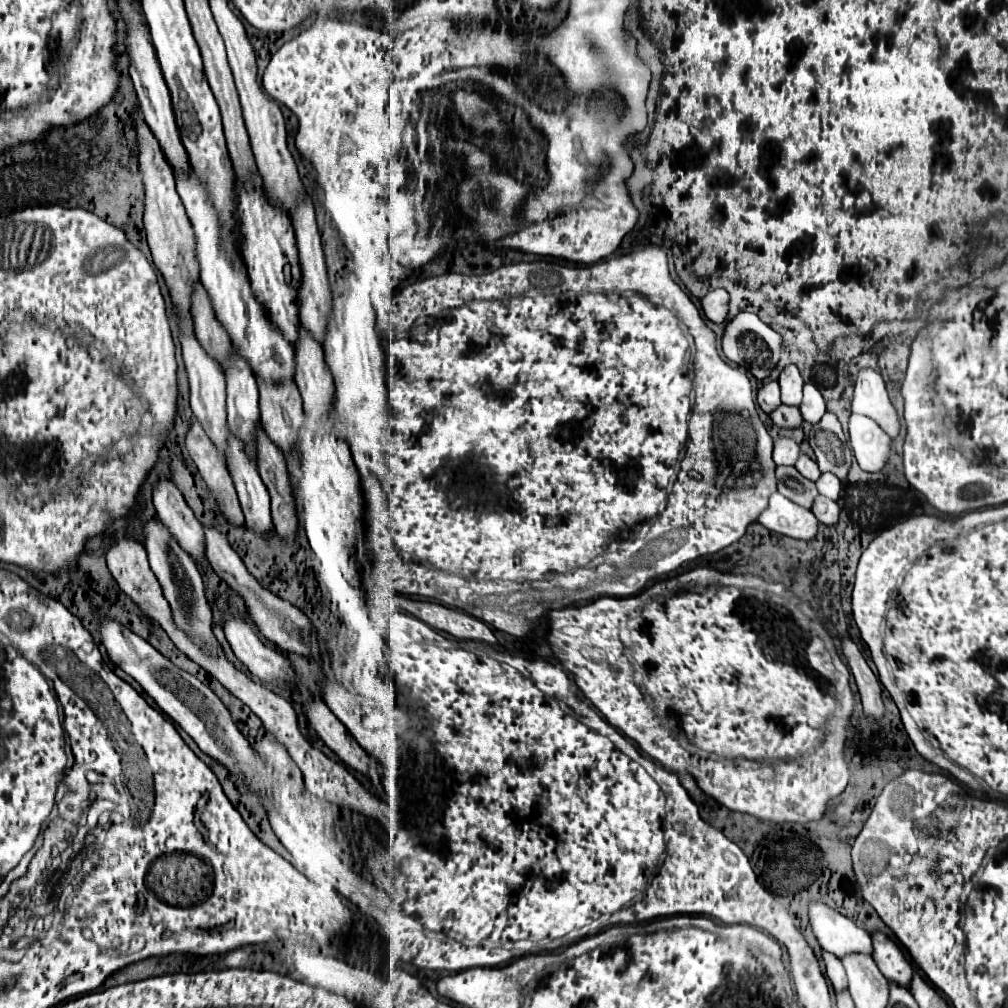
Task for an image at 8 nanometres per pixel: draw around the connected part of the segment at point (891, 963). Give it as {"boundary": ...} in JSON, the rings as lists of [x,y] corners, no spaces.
{"boundary":[[[871,931],[873,939],[873,959],[879,967],[879,971],[895,983],[909,985],[909,979],[913,977],[913,965],[907,961],[901,947],[883,931]]]}

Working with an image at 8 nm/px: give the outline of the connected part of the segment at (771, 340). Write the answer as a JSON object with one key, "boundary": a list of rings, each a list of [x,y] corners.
{"boundary":[[[739,311],[733,319],[729,319],[725,323],[725,331],[721,337],[721,347],[727,359],[745,367],[757,379],[767,379],[771,369],[777,365],[779,351],[781,351],[779,345],[781,345],[781,337],[751,311]]]}

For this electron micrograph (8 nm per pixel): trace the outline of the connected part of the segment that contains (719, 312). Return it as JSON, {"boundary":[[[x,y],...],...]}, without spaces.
{"boundary":[[[711,289],[703,299],[701,299],[701,307],[707,319],[711,319],[713,323],[725,323],[727,319],[727,303],[729,303],[729,295],[725,289]]]}

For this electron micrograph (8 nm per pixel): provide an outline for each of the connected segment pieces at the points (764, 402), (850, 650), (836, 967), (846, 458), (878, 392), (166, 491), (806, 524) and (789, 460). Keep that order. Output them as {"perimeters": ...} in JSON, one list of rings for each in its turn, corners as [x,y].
{"perimeters":[[[[775,379],[763,381],[763,385],[757,391],[757,403],[765,413],[771,413],[771,409],[781,403],[781,399],[779,399],[779,383]]],[[[849,635],[841,637],[841,647],[843,647],[843,655],[847,657],[847,665],[855,677],[855,683],[859,687],[859,695],[863,701],[865,715],[873,721],[879,721],[883,717],[879,679],[873,675],[873,671],[867,665],[861,649],[857,647],[857,643]]],[[[823,951],[823,953],[821,953],[821,957],[823,957],[823,961],[825,961],[827,977],[831,979],[833,989],[835,989],[835,991],[845,989],[845,987],[847,987],[847,979],[845,979],[845,969],[843,969],[841,961],[839,961],[833,953],[829,953],[829,951]]],[[[825,413],[821,421],[811,425],[809,443],[815,451],[817,465],[821,471],[835,473],[841,481],[845,481],[847,471],[853,461],[853,453],[845,441],[841,423],[833,413]]],[[[863,367],[857,373],[855,393],[853,393],[853,411],[861,415],[869,415],[877,421],[889,437],[897,437],[899,419],[891,405],[891,399],[885,389],[885,381],[881,373],[873,367]]],[[[159,479],[153,485],[153,505],[157,511],[157,517],[167,523],[169,529],[173,529],[173,535],[177,537],[179,545],[195,559],[203,561],[203,529],[189,505],[185,503],[181,491],[171,483],[171,479]]],[[[779,491],[769,495],[767,507],[757,517],[757,523],[769,531],[777,531],[795,539],[813,539],[817,533],[817,519],[811,509],[793,503]]],[[[777,437],[775,447],[773,447],[773,461],[777,465],[795,465],[799,457],[799,445],[791,437]]]]}

